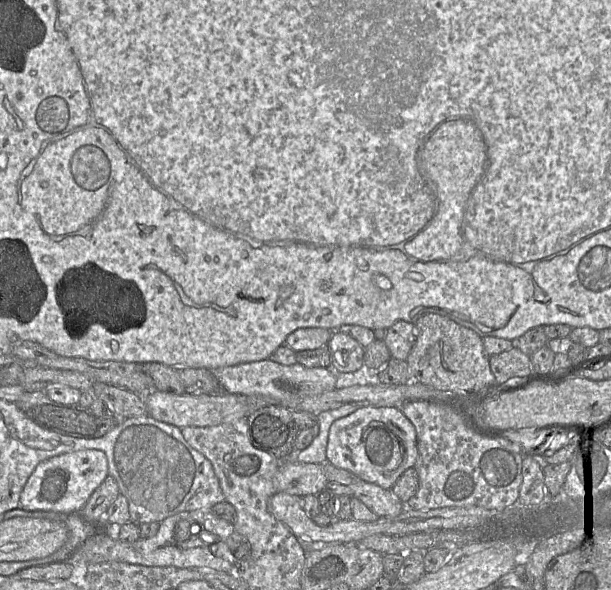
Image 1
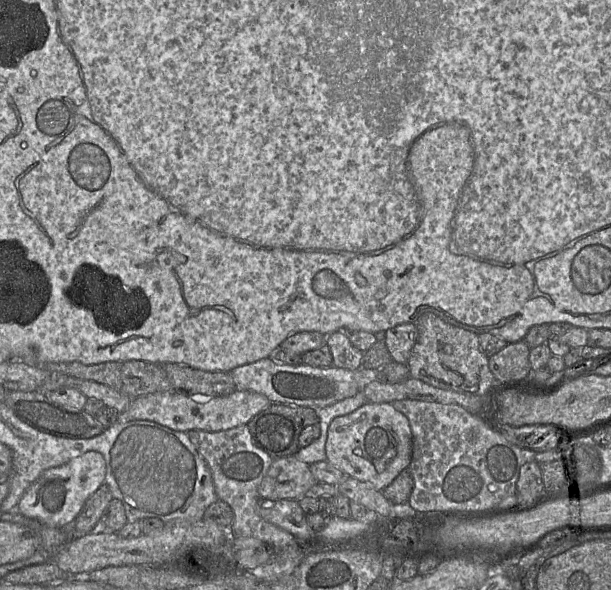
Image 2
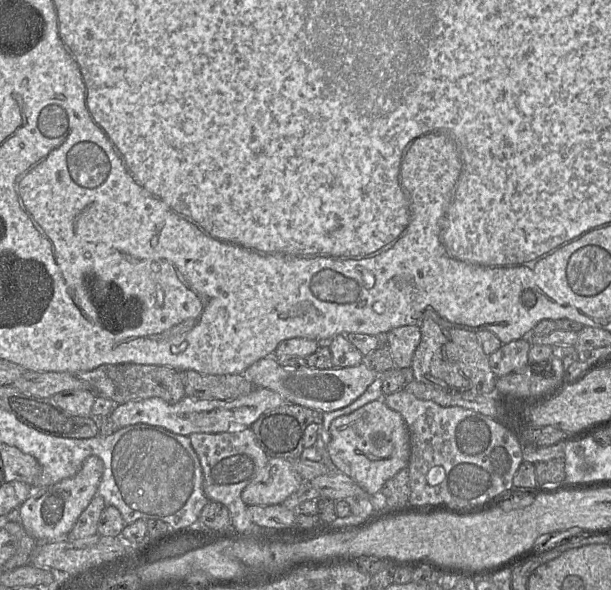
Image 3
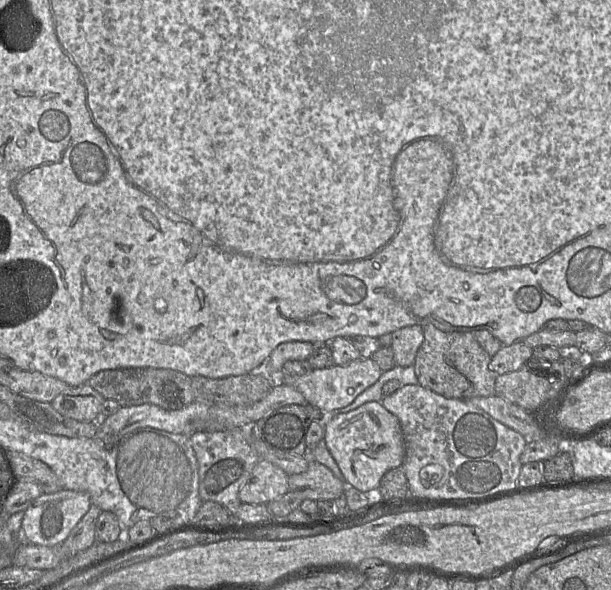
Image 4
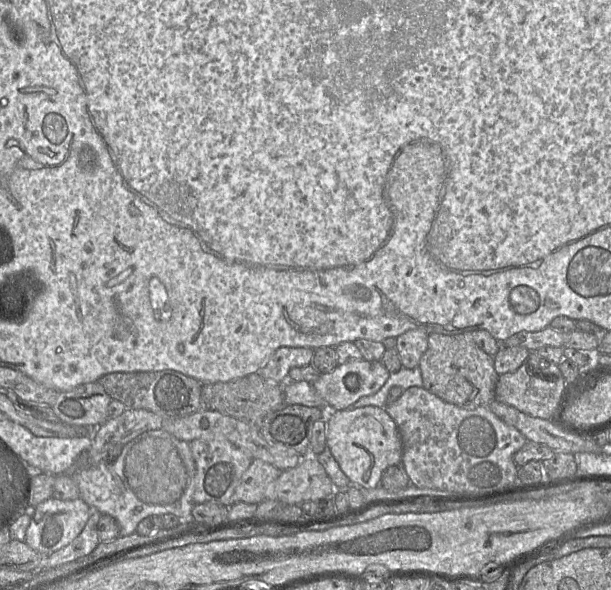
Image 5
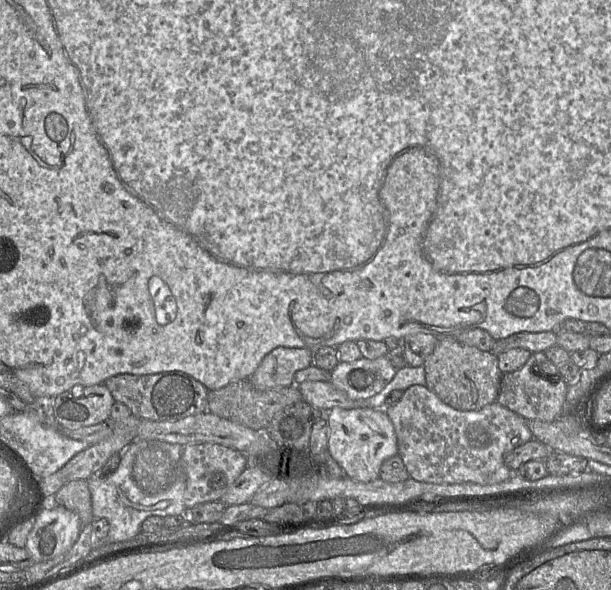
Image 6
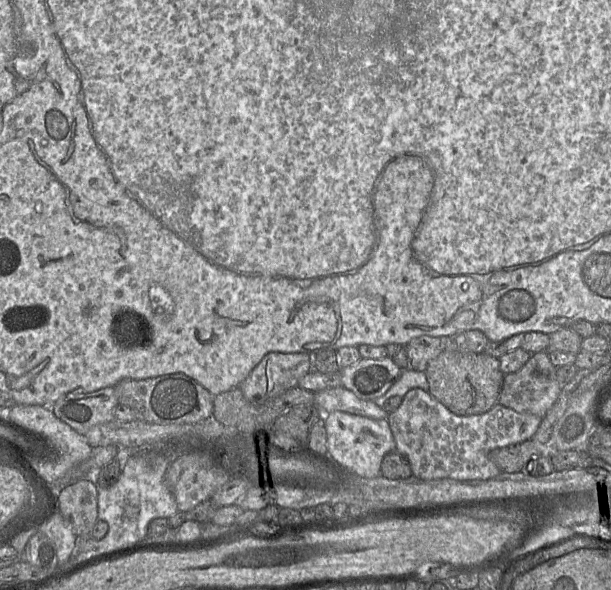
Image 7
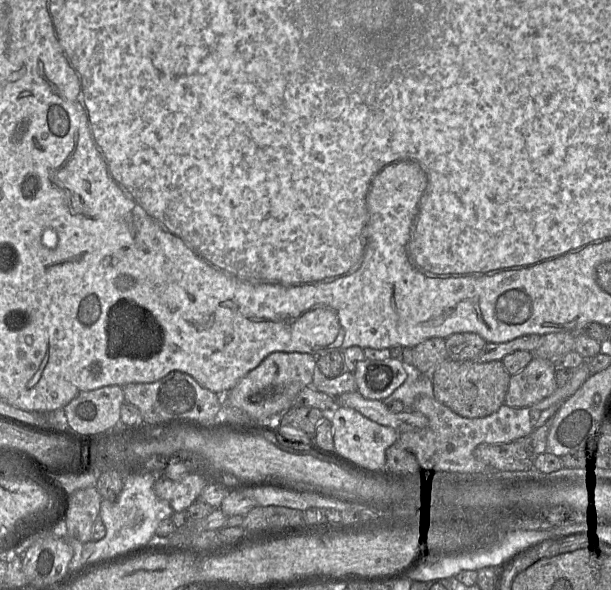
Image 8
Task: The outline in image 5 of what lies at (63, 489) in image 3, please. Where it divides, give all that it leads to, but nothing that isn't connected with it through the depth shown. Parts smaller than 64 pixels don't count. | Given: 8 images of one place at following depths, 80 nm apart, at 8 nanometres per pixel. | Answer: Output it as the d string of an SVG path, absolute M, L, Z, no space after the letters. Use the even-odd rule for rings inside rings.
M49 498L31 509L31 521L24 542L44 556L50 556L79 536L89 516L90 507L81 498L67 501Z

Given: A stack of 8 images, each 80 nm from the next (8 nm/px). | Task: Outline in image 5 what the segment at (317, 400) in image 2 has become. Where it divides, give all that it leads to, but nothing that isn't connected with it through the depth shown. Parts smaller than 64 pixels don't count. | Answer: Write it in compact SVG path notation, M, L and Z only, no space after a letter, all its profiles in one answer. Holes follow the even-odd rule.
M362 358L337 365L333 371L321 374L312 386L324 400L325 405L339 411L347 409L362 397L378 392L389 376L390 372L380 361L368 361Z

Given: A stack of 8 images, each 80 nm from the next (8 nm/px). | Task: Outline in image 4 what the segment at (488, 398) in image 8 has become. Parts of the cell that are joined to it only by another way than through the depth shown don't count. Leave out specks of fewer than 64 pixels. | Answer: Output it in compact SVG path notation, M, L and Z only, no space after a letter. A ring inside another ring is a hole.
M432 324L421 325L424 340L417 351L414 369L419 384L448 399L469 400L495 395L498 376L490 369L491 357L468 331L443 331Z

